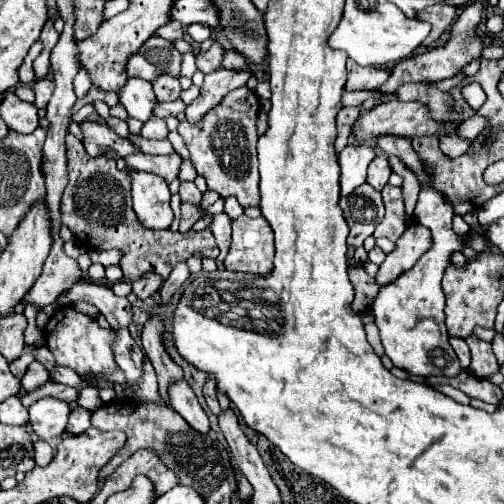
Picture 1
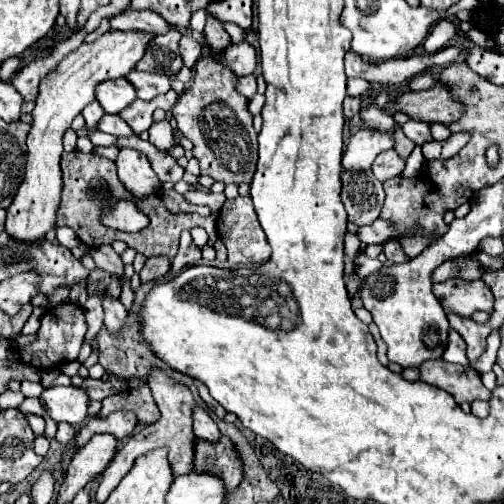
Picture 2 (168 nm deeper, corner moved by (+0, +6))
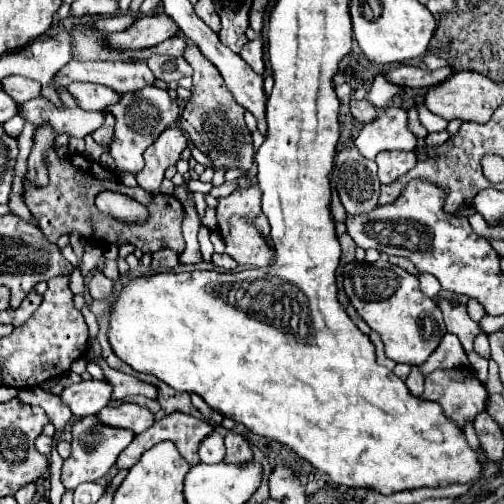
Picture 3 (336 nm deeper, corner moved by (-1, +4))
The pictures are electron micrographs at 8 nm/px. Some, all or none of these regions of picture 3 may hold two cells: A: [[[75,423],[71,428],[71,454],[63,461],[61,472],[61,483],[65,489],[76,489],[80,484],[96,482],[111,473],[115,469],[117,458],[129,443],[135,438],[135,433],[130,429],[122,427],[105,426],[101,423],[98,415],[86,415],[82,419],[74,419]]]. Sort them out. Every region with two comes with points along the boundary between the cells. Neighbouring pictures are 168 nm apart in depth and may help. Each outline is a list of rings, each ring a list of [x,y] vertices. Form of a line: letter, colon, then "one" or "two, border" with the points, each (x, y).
A: one

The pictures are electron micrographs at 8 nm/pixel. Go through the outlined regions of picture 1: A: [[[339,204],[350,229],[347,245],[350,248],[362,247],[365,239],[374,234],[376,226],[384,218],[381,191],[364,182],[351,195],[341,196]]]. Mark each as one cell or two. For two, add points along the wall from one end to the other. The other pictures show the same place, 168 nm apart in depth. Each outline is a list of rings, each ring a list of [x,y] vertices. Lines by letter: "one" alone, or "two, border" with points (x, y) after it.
A: one

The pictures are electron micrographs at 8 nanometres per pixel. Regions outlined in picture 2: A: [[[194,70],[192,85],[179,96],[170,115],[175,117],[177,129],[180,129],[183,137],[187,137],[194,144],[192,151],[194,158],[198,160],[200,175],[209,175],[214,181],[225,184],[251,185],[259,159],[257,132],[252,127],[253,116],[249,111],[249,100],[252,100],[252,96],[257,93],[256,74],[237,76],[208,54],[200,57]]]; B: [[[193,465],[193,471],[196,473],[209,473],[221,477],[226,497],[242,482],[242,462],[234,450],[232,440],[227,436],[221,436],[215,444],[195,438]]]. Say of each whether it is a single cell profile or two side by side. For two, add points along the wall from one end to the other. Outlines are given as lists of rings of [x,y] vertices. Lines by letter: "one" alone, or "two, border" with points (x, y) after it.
A: two, border (238, 76), (236, 89), (248, 100)
B: one

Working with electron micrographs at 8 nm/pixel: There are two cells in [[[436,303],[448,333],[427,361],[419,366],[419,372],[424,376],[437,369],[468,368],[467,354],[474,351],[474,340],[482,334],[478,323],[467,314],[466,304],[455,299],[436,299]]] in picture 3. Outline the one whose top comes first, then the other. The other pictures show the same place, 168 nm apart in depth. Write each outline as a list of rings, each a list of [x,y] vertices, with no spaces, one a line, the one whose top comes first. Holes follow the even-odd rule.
[[[436,299],[436,303],[443,314],[447,332],[457,335],[465,354],[474,351],[474,340],[482,332],[478,323],[467,314],[466,304],[455,299]]]
[[[447,333],[427,361],[419,366],[421,375],[427,376],[437,369],[468,368],[467,354],[461,346],[457,335]]]

